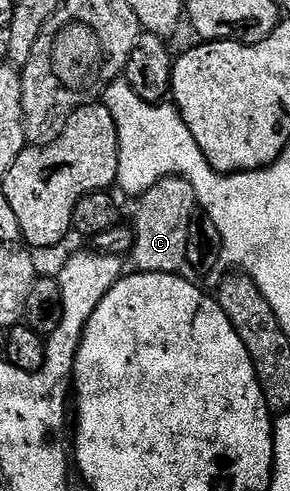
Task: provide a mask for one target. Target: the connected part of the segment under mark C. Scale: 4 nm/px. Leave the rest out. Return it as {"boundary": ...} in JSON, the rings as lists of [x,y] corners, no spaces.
{"boundary":[[[166,176],[159,180],[148,192],[138,197],[135,208],[135,245],[129,253],[135,259],[134,267],[140,272],[165,274],[178,273],[187,262],[187,243],[189,226],[197,215],[197,201],[193,186],[181,176]]]}

